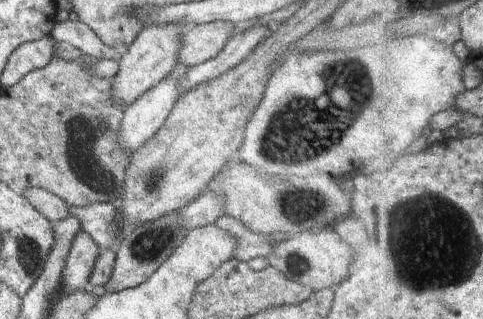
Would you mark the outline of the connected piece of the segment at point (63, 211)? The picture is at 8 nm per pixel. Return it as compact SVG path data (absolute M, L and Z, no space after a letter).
M30 187L23 190L26 200L51 223L71 217L69 204L49 190L40 187Z

